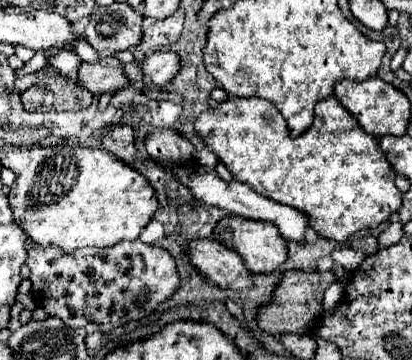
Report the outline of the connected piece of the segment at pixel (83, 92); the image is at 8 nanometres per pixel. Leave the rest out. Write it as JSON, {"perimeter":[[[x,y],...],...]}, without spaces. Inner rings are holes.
{"perimeter":[[[65,75],[41,77],[39,83],[31,85],[21,93],[21,103],[27,111],[51,113],[51,111],[81,111],[93,101],[93,93],[77,85]]]}

